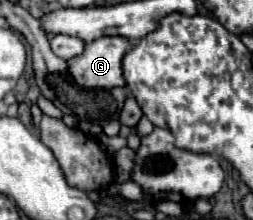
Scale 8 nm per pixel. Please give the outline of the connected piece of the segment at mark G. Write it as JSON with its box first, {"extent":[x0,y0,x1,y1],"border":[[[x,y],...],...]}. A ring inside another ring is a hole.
{"extent":[68,36,134,88],"border":[[[102,36],[86,44],[80,56],[68,60],[72,80],[82,88],[116,88],[126,86],[122,58],[134,46],[124,36]]]}

